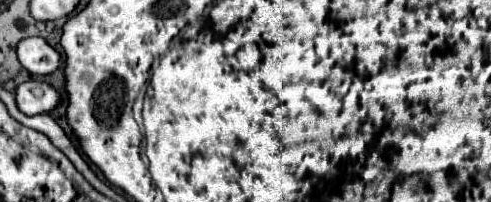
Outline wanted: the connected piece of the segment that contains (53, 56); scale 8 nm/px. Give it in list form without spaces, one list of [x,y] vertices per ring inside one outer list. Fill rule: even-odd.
[[[26,37],[16,45],[18,61],[34,75],[50,75],[60,65],[60,53],[42,37]]]

